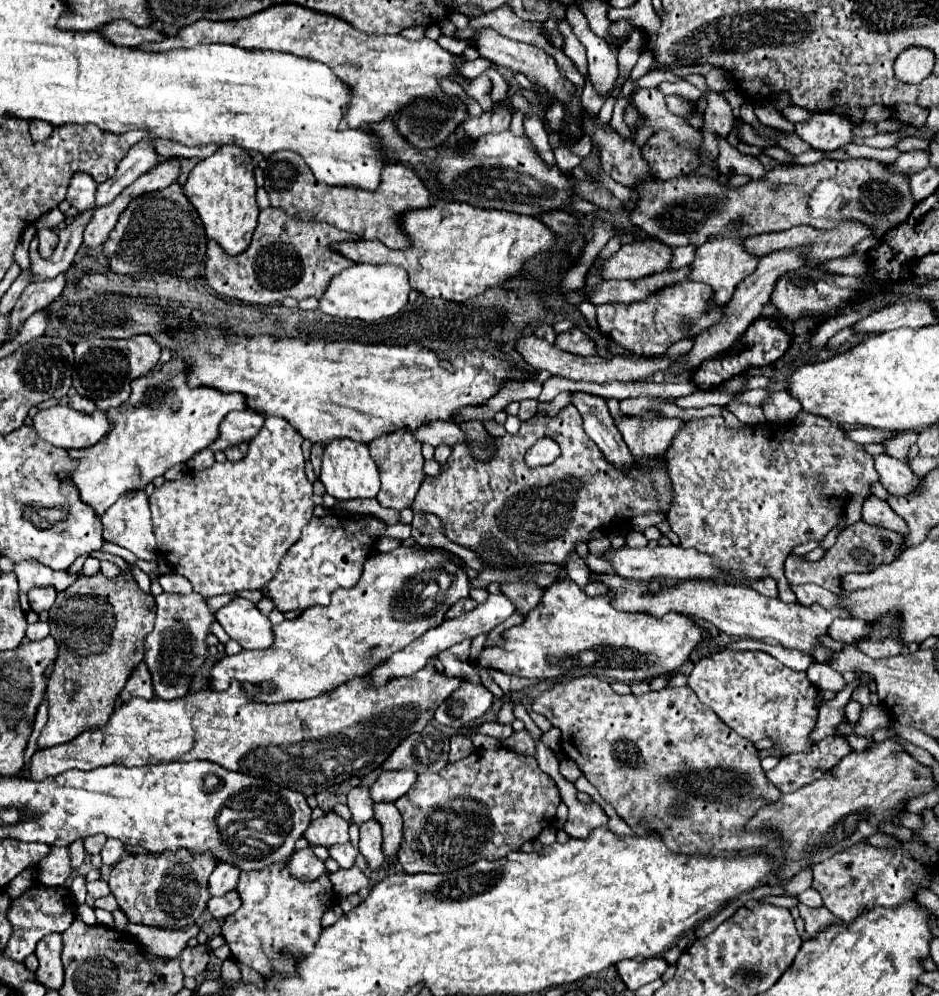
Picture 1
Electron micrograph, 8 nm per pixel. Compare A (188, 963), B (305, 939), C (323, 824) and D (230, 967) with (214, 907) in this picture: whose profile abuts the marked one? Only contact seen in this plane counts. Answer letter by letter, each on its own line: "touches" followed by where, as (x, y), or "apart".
A: apart
B: touches (239, 905)
C: apart
D: apart

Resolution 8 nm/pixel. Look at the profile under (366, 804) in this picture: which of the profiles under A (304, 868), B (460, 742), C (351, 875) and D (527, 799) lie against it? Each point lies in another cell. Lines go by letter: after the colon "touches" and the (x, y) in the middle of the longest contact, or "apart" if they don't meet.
A: apart
B: apart
C: apart
D: apart

